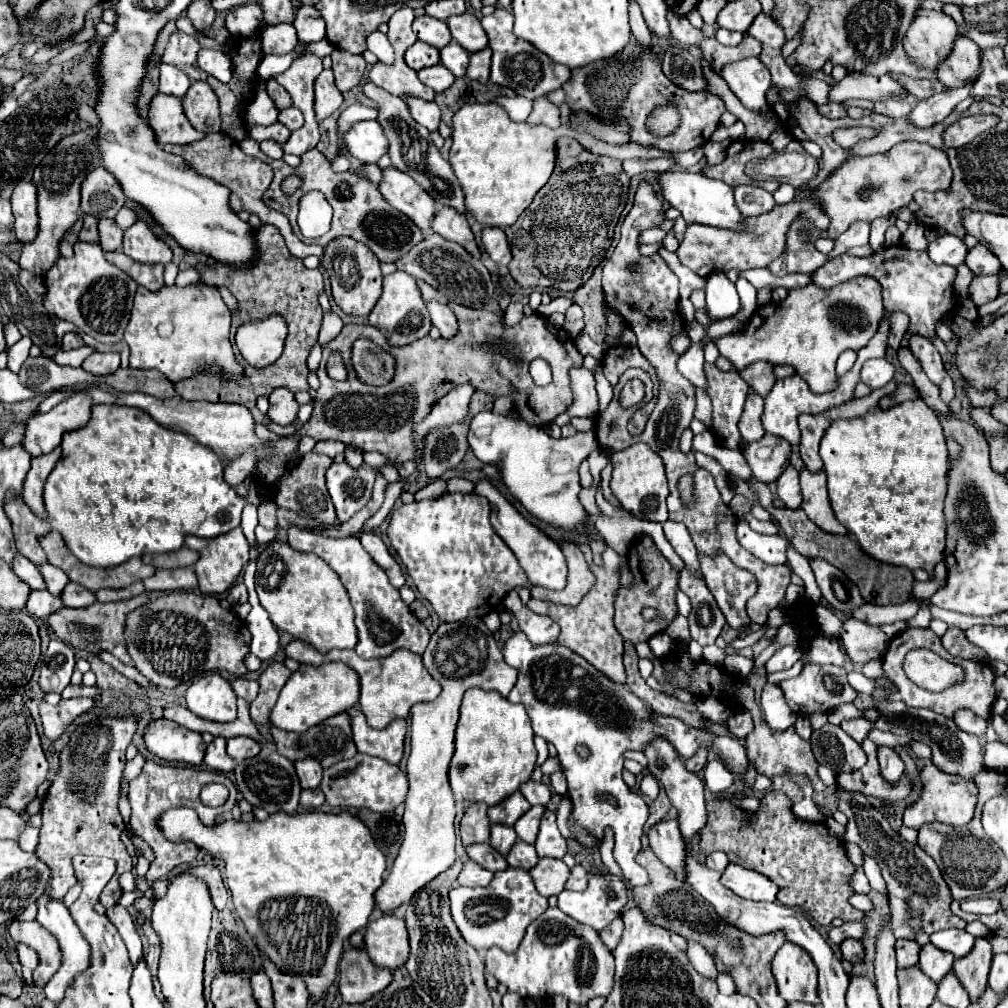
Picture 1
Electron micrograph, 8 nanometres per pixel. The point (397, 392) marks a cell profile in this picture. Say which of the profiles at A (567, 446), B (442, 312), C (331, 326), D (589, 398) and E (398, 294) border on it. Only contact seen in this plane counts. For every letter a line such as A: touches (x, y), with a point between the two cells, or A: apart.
A: touches (525, 420)
B: touches (457, 323)
C: touches (334, 337)
D: touches (571, 391)
E: touches (386, 337)

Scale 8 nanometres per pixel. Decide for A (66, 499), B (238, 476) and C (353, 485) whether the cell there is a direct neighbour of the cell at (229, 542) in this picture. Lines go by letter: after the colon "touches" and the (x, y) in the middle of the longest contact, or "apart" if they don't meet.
A: touches (210, 537)
B: apart
C: apart

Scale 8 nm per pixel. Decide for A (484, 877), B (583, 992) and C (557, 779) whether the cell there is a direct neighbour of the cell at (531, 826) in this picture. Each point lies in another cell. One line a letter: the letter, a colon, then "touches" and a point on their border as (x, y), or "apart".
A: apart
B: apart
C: apart

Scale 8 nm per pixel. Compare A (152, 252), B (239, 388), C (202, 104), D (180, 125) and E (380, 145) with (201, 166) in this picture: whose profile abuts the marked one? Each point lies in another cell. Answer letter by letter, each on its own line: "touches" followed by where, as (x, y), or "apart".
A: apart
B: touches (283, 239)
C: touches (212, 132)
D: touches (186, 143)
E: apart

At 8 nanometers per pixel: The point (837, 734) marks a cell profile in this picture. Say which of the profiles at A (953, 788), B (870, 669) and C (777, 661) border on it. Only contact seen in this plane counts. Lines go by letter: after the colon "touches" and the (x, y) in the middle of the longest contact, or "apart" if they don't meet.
A: apart
B: apart
C: apart

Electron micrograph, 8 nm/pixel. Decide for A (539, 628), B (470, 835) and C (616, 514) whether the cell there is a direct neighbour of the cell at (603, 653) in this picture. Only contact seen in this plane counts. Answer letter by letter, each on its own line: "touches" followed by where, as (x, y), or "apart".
A: touches (549, 617)
B: apart
C: touches (615, 550)

